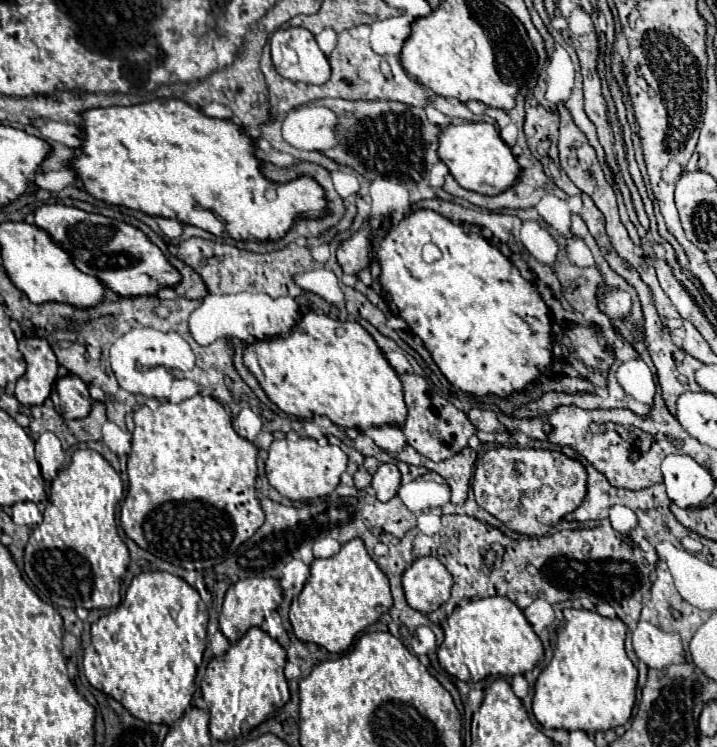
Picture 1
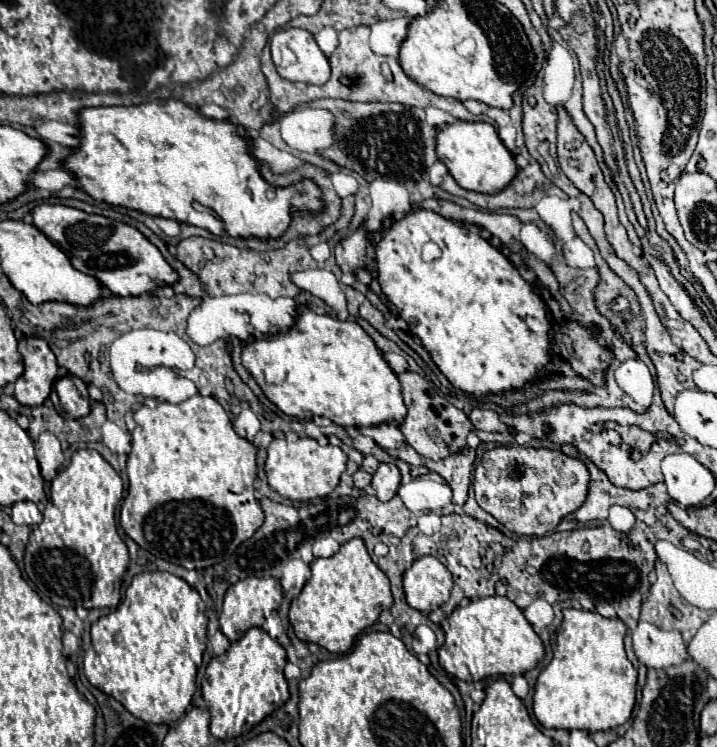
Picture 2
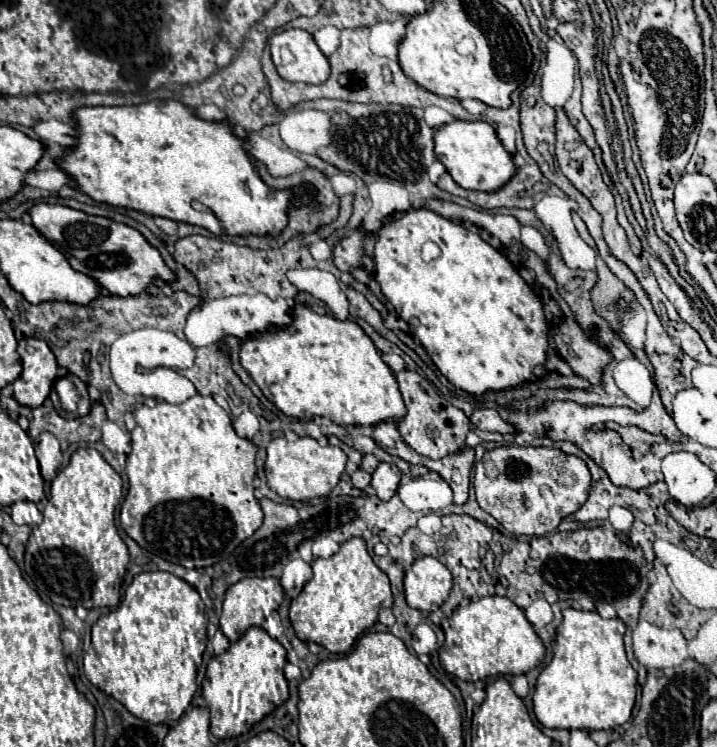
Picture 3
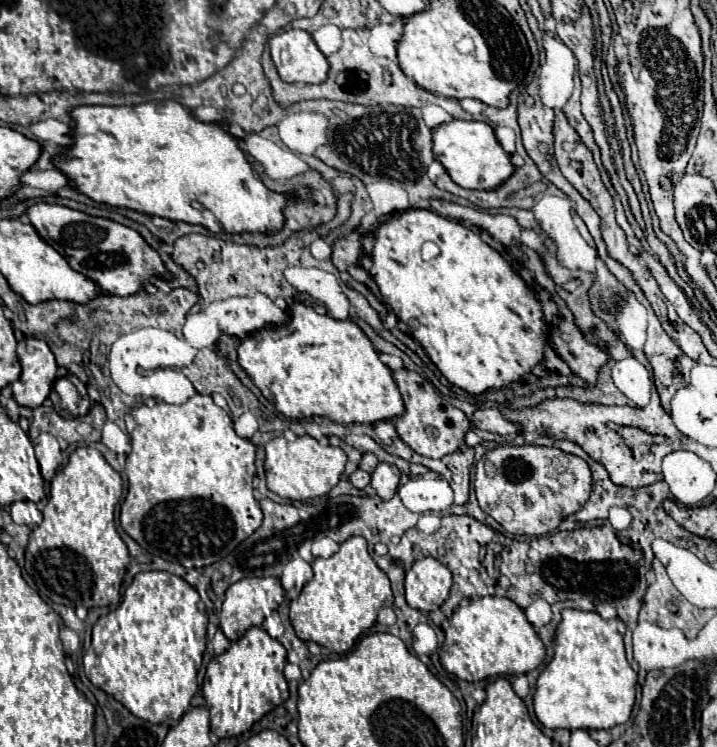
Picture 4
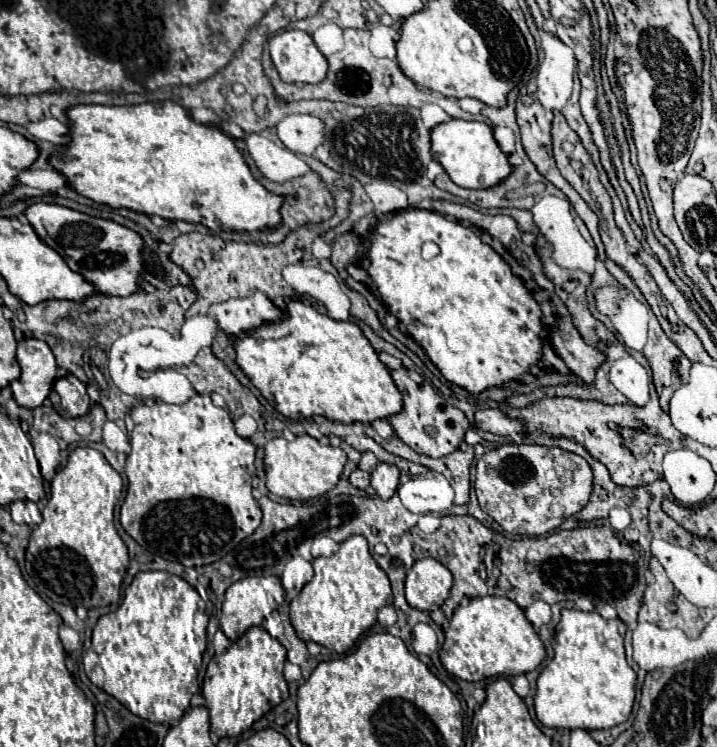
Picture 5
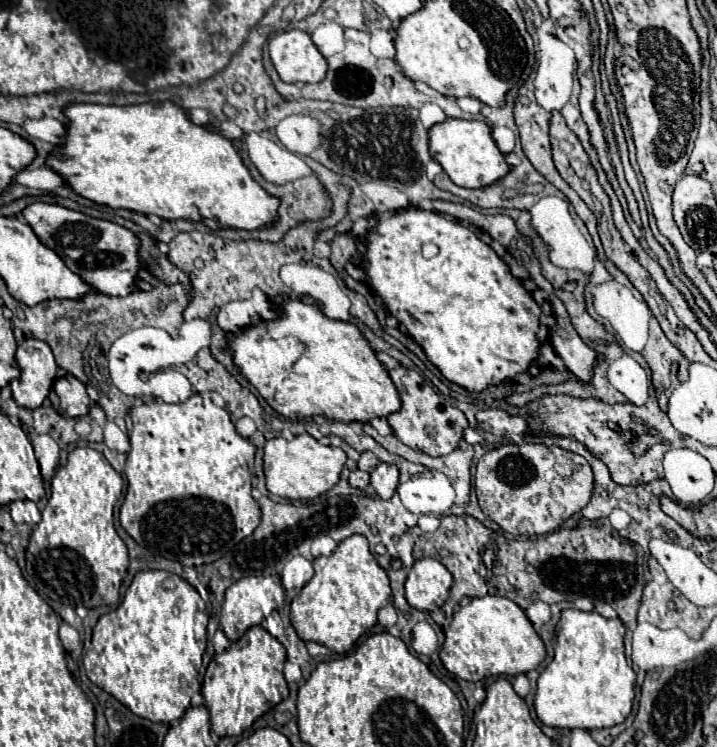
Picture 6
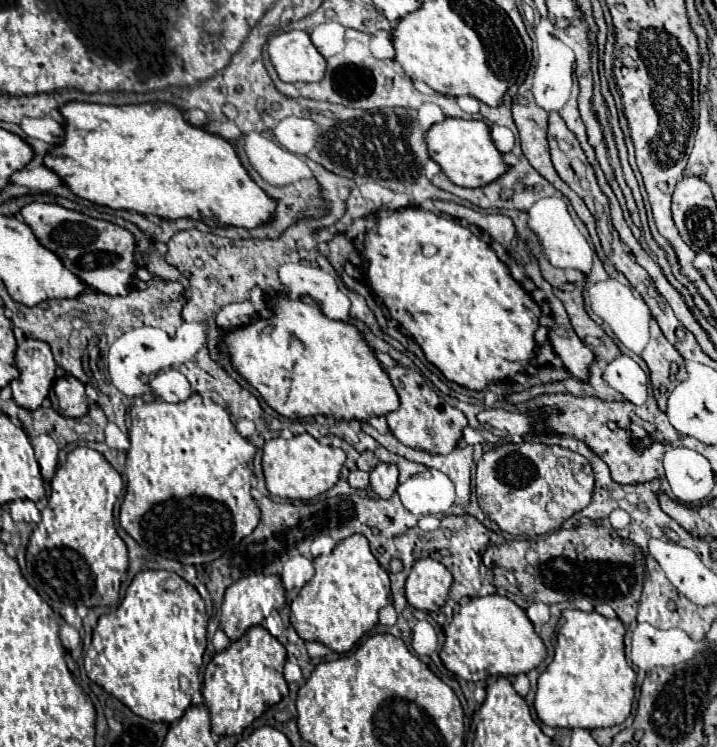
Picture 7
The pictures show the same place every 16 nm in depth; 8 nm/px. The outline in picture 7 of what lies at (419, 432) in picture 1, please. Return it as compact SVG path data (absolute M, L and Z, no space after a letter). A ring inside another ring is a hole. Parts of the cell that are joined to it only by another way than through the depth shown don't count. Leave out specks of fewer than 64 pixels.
M396 364L394 368L388 368L386 374L388 374L394 390L396 390L398 396L400 396L400 406L398 406L398 410L386 414L386 422L388 422L390 432L392 432L404 446L410 446L410 448L426 450L426 452L430 452L430 454L448 454L448 452L452 452L452 450L458 446L458 440L460 440L460 436L462 436L462 428L468 426L466 416L464 416L458 408L454 408L454 406L450 406L448 402L444 402L444 400L426 384L426 380L424 380L418 372Z

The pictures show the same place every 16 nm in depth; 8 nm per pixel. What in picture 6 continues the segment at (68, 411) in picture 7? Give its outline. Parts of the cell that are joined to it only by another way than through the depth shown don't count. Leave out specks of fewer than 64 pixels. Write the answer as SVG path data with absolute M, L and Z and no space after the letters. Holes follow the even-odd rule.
M66 374L64 378L58 378L54 382L54 392L60 400L60 410L68 418L80 418L88 414L88 396L84 384L74 378L72 374Z

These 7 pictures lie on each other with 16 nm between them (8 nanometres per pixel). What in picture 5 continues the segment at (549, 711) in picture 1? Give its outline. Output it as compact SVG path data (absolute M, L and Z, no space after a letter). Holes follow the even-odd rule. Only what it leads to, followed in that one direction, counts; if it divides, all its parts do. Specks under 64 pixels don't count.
M562 610L562 618L556 626L556 646L552 662L538 676L538 690L534 696L534 710L538 720L548 728L612 728L626 722L634 704L636 672L628 666L624 654L624 632L622 620L606 620L598 612L582 610Z

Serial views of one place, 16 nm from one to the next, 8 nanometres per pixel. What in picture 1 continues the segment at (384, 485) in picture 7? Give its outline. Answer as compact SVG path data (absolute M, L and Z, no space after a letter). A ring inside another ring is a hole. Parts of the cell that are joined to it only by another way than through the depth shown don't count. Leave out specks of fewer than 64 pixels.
M380 464L372 478L372 488L376 490L376 498L380 502L388 502L392 496L396 496L400 488L400 470L396 464Z

